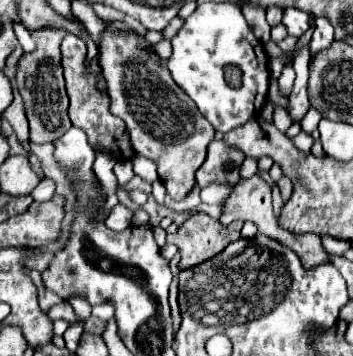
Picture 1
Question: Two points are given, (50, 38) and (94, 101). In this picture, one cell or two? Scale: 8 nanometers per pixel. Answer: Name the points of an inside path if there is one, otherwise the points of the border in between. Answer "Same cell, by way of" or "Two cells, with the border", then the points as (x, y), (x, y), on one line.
Two cells, with the border (67, 33), (66, 37), (62, 40), (60, 50), (63, 75), (65, 78), (65, 87), (69, 96), (69, 117), (73, 125)

